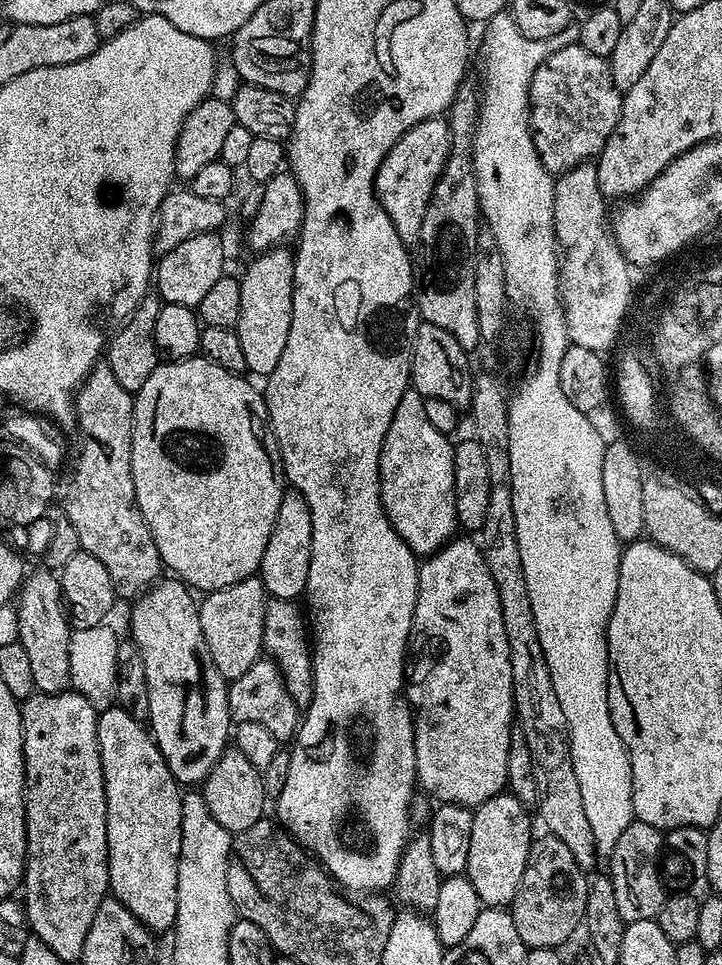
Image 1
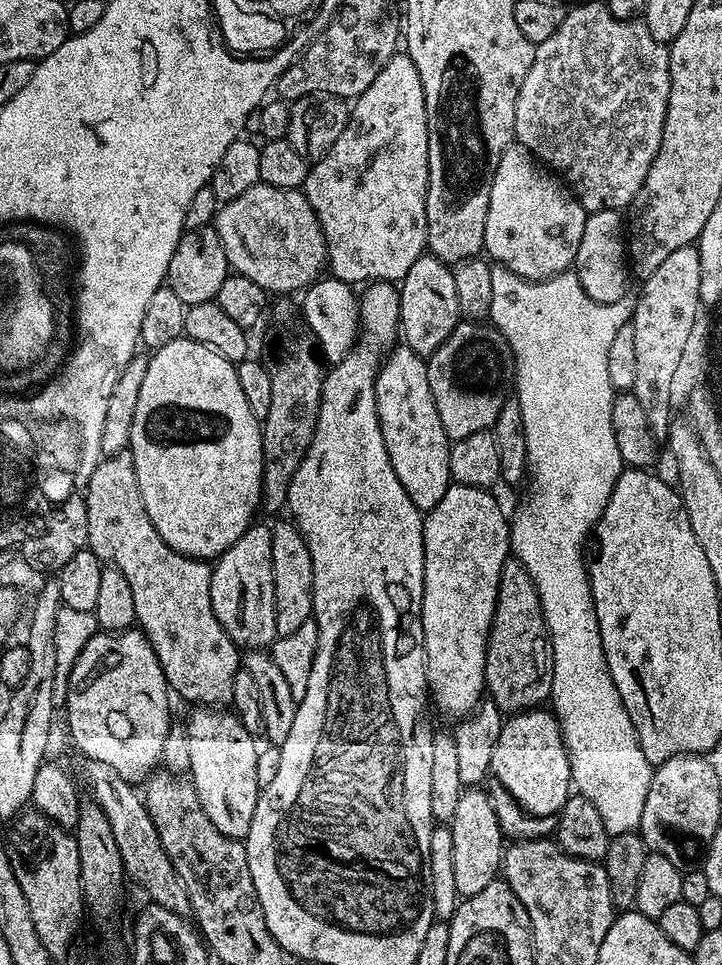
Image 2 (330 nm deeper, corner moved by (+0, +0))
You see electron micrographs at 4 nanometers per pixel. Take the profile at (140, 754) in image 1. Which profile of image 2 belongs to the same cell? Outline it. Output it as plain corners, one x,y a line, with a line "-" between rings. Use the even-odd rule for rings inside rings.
97,631
96,635
90,638
90,642
86,642
80,661
74,665
72,673
68,676
68,683
68,732
72,735
77,750
81,752
81,757
106,762
106,766
114,766
114,770
118,770
118,774
122,774
122,778
126,778
134,786
147,781
161,763
162,746
166,743
170,723
170,689
162,674
162,666
143,632
-
96,660
116,661
109,668
103,668

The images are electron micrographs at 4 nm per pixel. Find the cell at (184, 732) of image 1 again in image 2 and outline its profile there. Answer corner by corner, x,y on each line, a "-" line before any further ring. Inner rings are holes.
200,706
196,713
186,720
188,737
190,738
190,779
196,787
201,810
230,838
243,841
250,830
250,822
254,822
254,808
260,797
258,786
258,743
257,737
242,726
242,722
228,710
217,710
212,706

